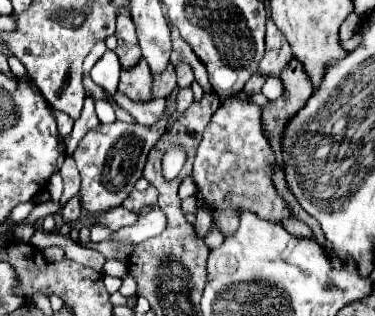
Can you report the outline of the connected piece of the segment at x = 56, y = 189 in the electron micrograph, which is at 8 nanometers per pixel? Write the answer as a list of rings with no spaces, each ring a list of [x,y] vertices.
[[[55,172],[55,174],[51,176],[47,190],[49,190],[53,202],[59,202],[59,200],[61,200],[61,194],[63,194],[63,178],[61,178],[59,172]]]

